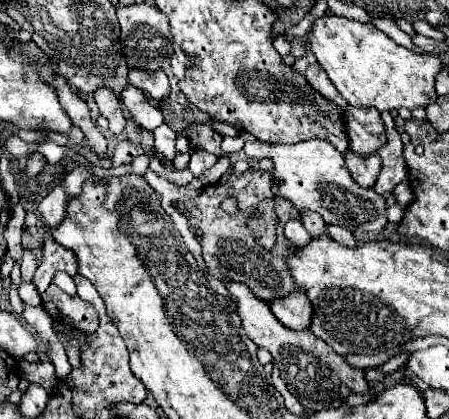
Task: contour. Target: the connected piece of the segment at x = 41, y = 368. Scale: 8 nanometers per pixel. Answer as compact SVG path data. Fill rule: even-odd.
M25 359L19 361L19 371L21 375L31 381L31 383L41 383L45 385L47 393L53 395L57 391L57 379L55 379L55 369L49 361L39 361L39 363L27 363Z

